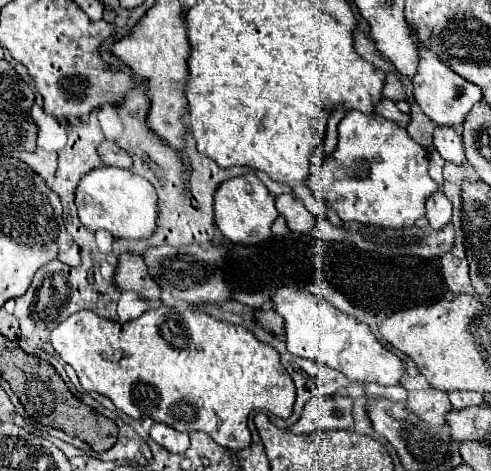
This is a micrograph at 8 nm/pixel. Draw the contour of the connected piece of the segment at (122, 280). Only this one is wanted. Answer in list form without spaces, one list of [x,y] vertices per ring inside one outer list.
[[[123,253],[119,257],[117,269],[115,269],[115,285],[121,291],[135,291],[139,293],[143,299],[159,299],[161,291],[159,285],[149,277],[147,269],[145,269],[145,261],[141,255],[135,253]]]

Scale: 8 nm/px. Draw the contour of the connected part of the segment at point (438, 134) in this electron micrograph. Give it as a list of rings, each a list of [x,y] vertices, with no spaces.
[[[435,127],[433,145],[445,161],[455,163],[455,165],[467,163],[465,151],[463,151],[463,139],[461,139],[459,131],[455,133],[453,127]]]

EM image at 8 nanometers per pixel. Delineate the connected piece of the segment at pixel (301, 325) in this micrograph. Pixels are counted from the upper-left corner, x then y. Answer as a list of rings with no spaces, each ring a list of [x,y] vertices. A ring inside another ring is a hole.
[[[283,285],[271,295],[271,301],[275,313],[283,317],[285,343],[289,353],[325,363],[353,381],[373,381],[381,385],[401,383],[401,377],[405,375],[405,363],[389,349],[385,349],[365,323],[359,323],[351,315],[335,309],[323,297],[299,287]]]

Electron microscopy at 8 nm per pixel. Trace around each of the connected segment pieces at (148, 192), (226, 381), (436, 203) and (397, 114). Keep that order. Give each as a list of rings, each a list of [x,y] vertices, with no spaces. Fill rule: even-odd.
[[[97,167],[85,173],[75,189],[75,205],[79,219],[91,231],[105,229],[119,239],[143,239],[157,227],[157,193],[153,185],[129,169]]]
[[[159,307],[125,325],[97,317],[93,311],[79,311],[53,329],[51,345],[75,369],[85,391],[105,395],[131,419],[151,417],[161,421],[151,425],[151,439],[171,453],[185,453],[189,449],[189,431],[203,431],[215,443],[229,449],[245,449],[251,443],[247,417],[253,409],[265,409],[281,419],[287,419],[293,411],[295,385],[281,365],[279,353],[271,345],[257,341],[241,325],[219,321],[203,311]]]
[[[441,191],[433,193],[433,195],[427,199],[425,207],[427,207],[429,225],[431,225],[433,229],[441,229],[441,227],[445,227],[445,225],[451,221],[453,205],[451,205],[451,201],[449,201]]]
[[[385,97],[375,105],[375,111],[377,111],[379,115],[387,117],[387,119],[393,119],[393,121],[401,123],[401,125],[407,125],[407,123],[409,123],[409,115],[403,115],[403,113],[395,107],[395,103],[389,101],[389,99],[385,99]]]

